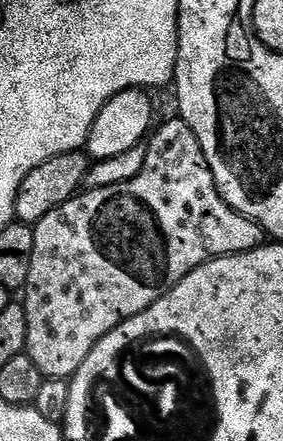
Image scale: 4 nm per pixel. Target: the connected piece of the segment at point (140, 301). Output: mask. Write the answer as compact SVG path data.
M182 119L174 120L167 121L160 129L158 126L154 130L147 145L145 167L141 167L141 175L137 175L137 179L129 179L129 183L117 183L113 187L80 191L65 203L61 203L61 207L49 211L49 215L45 215L45 219L41 219L33 226L35 230L33 259L29 267L29 279L25 286L25 292L22 294L24 297L21 298L21 304L25 311L25 335L27 336L25 352L29 359L33 359L33 363L37 363L37 371L41 371L44 378L70 379L74 377L75 372L81 367L81 363L85 363L89 351L93 351L93 347L102 337L109 335L109 331L116 329L122 321L135 317L153 303L157 303L159 297L168 293L173 286L181 283L181 279L185 279L185 275L189 275L205 262L211 261L214 257L231 257L235 253L248 253L264 244L263 228L242 217L233 207L229 207L229 203L225 203L225 199L219 194L219 188L215 186L213 179L213 171L205 159L205 151L201 151L201 143L197 139L197 135L193 135L191 128Z

